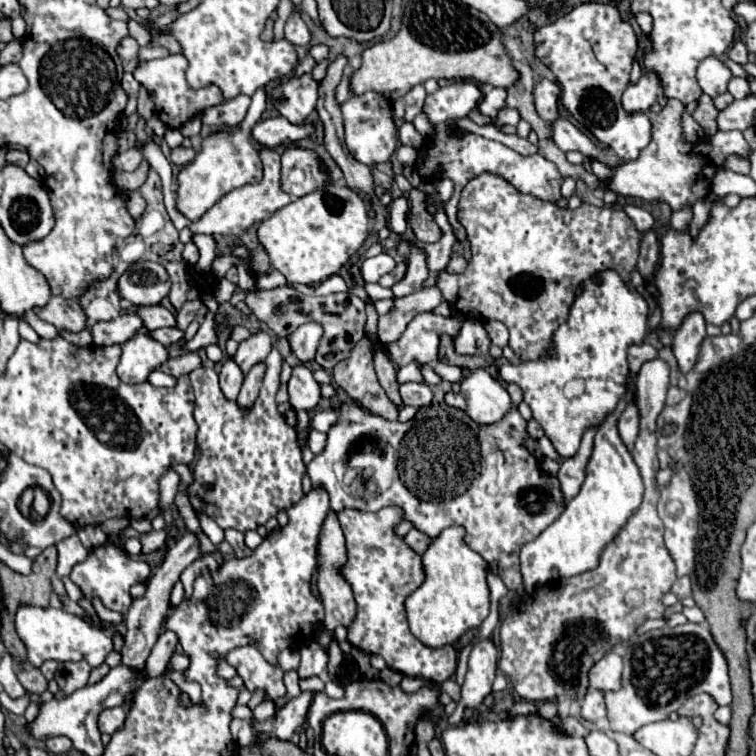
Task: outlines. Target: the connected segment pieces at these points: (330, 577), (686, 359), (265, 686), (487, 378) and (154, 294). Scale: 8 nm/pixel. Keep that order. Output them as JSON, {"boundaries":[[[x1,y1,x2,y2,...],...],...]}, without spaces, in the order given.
{"boundaries":[[[329,511,329,515,323,521,321,533,319,533,319,545,317,545,317,589,321,595,321,601,325,605,325,629,327,633,319,639,319,643,327,649,329,641,331,641,331,631,337,625,345,625,349,627,349,623,355,619,355,597,353,597,353,589,351,585,345,581,345,577,341,577,341,567,347,561,347,547,345,547,345,537,341,531,341,525,337,521,337,513]],[[691,311,679,329,673,333,673,353,677,357,681,373,689,373,697,361,699,345,705,339,705,319,699,311]],[[245,645,237,647,227,653,227,663,237,669,237,675,243,679,245,687,255,693,263,691,267,699,277,701,287,695,283,675,285,671,279,665,271,665,265,661,261,651,255,645]],[[483,367,467,371,461,379,461,395,467,401,467,415,479,425,499,421,511,405,505,385,493,379]],[[137,261,119,277,119,295,135,305,159,305,171,289,169,275,163,265]]]}

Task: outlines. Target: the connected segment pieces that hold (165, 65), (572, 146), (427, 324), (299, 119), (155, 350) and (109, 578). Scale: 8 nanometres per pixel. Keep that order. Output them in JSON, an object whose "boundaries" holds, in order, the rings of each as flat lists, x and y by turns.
{"boundaries":[[[183,53,177,55,167,55,163,59,153,59,153,61,143,61,137,65,137,69,133,71,135,79,149,89,149,93,153,95,153,103,155,103,155,115,171,129,181,127,185,121,193,119,195,115,199,115,205,107,217,105,223,101,221,97,221,89,217,85,207,85,201,89,191,89,187,79,185,79,185,69,187,69,187,59]],[[559,117,549,123,551,125,551,141,561,149,561,151,581,151,585,157,597,157,609,167,615,167,621,163,621,159,613,153,607,153,599,149,583,131,579,131,571,121]],[[419,313,413,317,413,321,405,327,405,333,387,345,389,359,403,367,413,361,427,365,431,361,437,361,437,347,439,347,439,335,457,335,461,327,461,319,441,317,435,313]],[[305,73,301,77,297,75,291,75,289,79,285,79,283,83,275,85,271,91,269,91,269,103,285,117,289,119,291,123,303,123,309,113,315,109,315,103,317,103,317,81,313,79,311,73]],[[143,333,133,335,129,341,125,341,125,345,121,345,121,349,123,353,117,365,117,375,125,383,147,381,147,375,169,359,165,345]],[[117,549,117,555,97,555,97,557,87,557,85,565,89,565,87,573,71,573,71,581,83,591,83,595,87,599,91,599,93,595,99,595,103,605,107,609,119,611,119,613,127,613,129,605,131,605,131,595,129,589,133,583,145,583,149,579,151,567,145,561,133,561,129,557,123,555,123,549]]]}

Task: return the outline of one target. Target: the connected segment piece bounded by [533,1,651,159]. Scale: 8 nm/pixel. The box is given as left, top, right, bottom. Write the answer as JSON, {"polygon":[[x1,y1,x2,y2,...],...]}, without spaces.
{"polygon":[[583,1,575,5,569,13,561,15,553,23,547,23,539,27,533,33,535,39,535,55,553,69,553,75,557,77,557,83,561,87,561,105,573,115,573,119,589,129,593,137,607,145,611,151,615,151,621,159,635,159,639,151,649,143,651,139,651,123,645,113,627,113,621,105,621,93,629,83,631,67,639,49,635,29,629,21,625,21,615,5,605,5,597,1]]}

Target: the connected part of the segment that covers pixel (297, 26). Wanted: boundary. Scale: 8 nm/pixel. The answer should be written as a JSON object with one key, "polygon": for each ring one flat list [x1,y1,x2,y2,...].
{"polygon":[[293,11,293,15,285,23,285,39,293,45,307,45,311,41,311,33,303,19]]}

